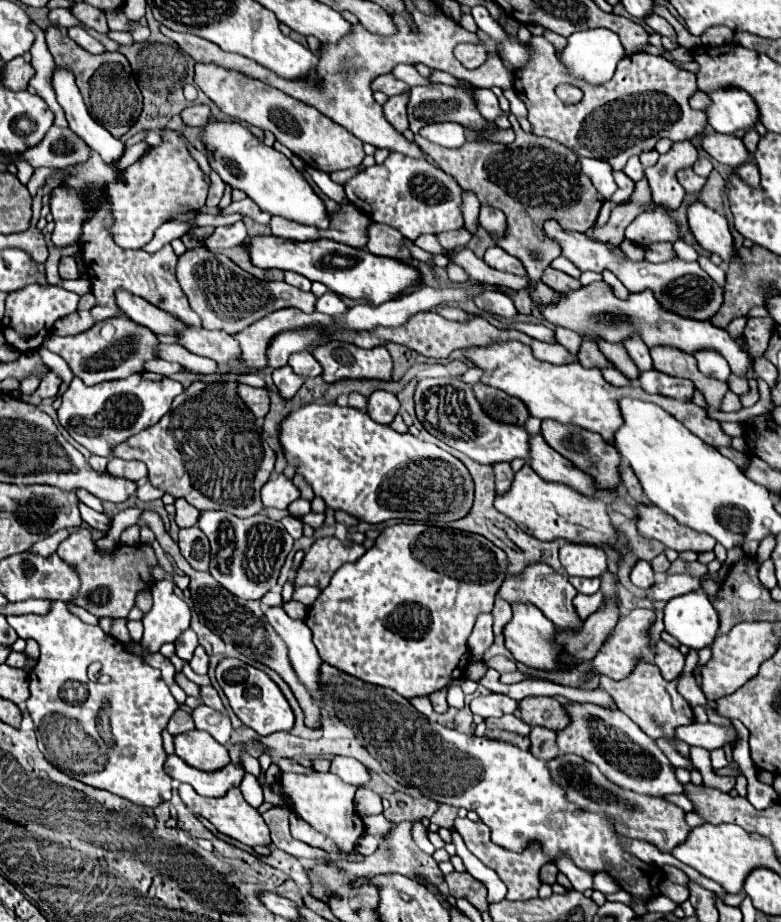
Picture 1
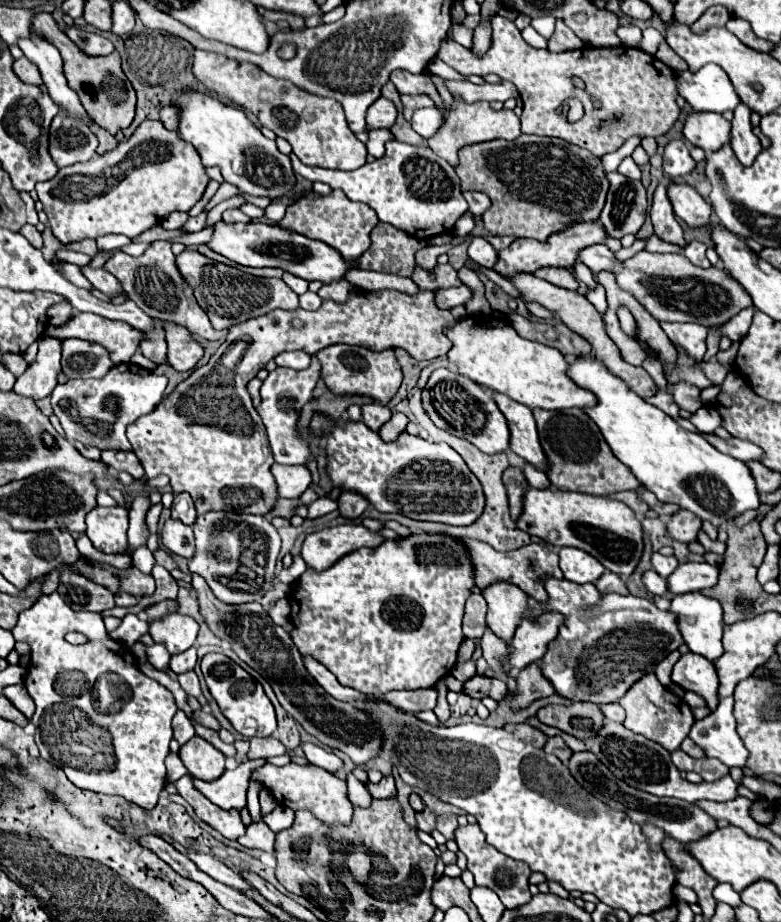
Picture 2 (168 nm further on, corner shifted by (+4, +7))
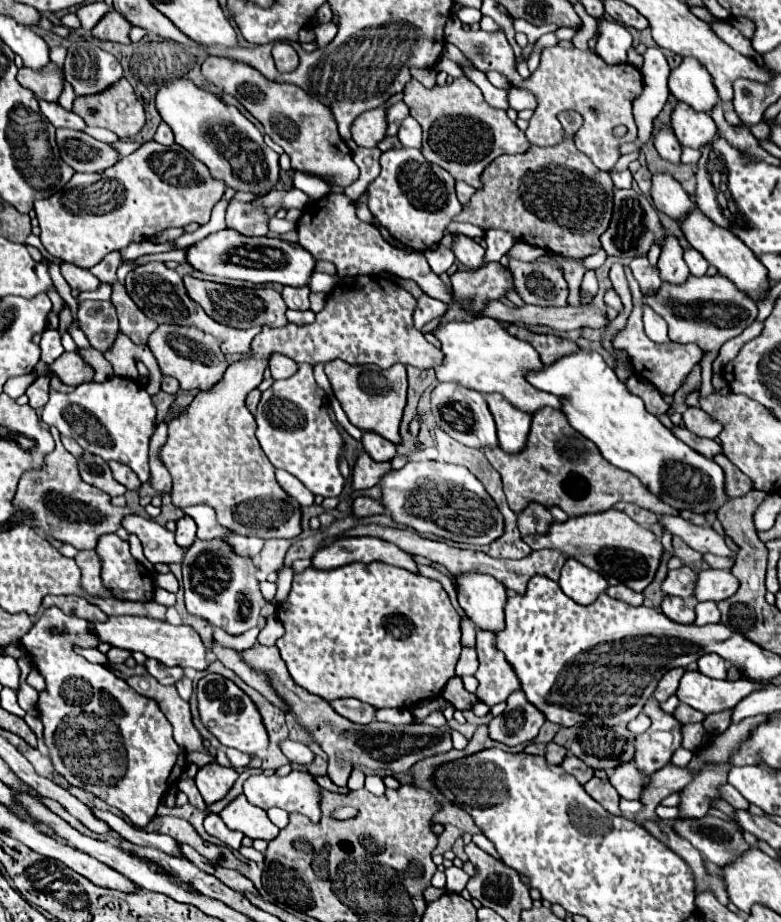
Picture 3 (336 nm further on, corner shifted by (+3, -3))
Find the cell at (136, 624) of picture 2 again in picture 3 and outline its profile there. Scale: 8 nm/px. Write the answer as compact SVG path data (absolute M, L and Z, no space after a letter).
M74 647L74 651L83 656L83 658L87 658L89 662L97 662L97 664L105 664L107 662L107 656L103 654L103 652L99 652L97 648L82 648L82 647Z

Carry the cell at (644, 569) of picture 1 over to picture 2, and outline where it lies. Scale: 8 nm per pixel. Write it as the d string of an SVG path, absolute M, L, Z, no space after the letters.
M648 570L648 572L642 576L642 580L644 580L644 586L646 586L652 594L672 600L672 594L668 592L668 584L666 584L666 580L664 580L662 576L658 576L654 570Z

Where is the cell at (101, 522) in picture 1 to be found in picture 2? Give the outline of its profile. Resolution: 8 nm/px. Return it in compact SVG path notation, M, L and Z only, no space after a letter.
M94 508L86 516L86 536L104 554L132 554L128 546L126 508Z

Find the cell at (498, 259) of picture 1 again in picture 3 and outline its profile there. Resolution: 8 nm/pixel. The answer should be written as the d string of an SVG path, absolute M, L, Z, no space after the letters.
M459 236L455 240L453 252L455 252L457 260L471 270L477 270L485 264L485 248L481 248L475 240L471 240L467 236Z

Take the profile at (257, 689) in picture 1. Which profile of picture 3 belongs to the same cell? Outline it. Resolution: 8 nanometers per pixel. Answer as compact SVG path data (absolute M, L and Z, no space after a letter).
M209 672L197 684L197 700L203 724L209 728L211 734L219 738L223 746L231 746L247 754L257 754L261 750L267 750L269 734L263 724L263 718L253 700L235 682L223 678L221 674Z

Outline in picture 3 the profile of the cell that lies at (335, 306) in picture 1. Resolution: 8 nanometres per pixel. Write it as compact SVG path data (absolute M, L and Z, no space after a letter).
M287 310L287 320L293 324L311 324L315 320L313 310Z

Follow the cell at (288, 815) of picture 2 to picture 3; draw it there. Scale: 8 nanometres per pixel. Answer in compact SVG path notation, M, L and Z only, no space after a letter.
M243 794L221 810L221 818L227 824L227 828L239 830L253 840L263 838L269 842L279 834L279 828L269 820L267 812L249 804L249 800Z

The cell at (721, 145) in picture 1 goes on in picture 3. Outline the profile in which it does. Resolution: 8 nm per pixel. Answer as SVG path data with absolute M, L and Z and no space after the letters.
M679 102L671 114L671 126L681 142L681 146L701 150L703 146L711 144L717 136L717 126L709 114L701 114L691 110L691 106L685 106Z

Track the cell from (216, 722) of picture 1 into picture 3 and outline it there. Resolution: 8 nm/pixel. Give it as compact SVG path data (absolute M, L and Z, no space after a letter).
M227 748L227 758L231 760L231 764L235 766L235 768L243 768L243 766L249 766L249 760L251 760L251 756L249 754L243 754L243 752L239 752L239 750L233 750L233 748Z

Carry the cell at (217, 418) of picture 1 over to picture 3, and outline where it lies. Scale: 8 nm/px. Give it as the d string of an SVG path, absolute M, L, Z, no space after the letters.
M353 276L353 278L343 278L335 284L331 292L331 302L325 304L325 308L317 314L313 324L305 324L305 326L287 324L283 328L263 326L261 332L251 342L251 352L243 360L229 364L223 378L211 390L199 392L185 410L181 410L175 418L167 422L169 436L159 450L159 458L173 478L173 492L171 492L173 504L179 508L207 504L215 510L217 522L235 534L259 536L259 538L297 538L301 534L301 506L297 506L297 502L293 502L293 498L289 496L285 500L285 492L275 480L275 468L265 456L255 436L257 430L255 418L245 406L247 394L261 384L263 372L273 352L287 354L297 364L303 362L325 364L335 358L341 358L349 364L375 364L379 368L391 368L393 364L401 362L427 370L441 364L445 358L443 350L429 344L423 332L417 330L413 324L415 306L417 300L407 290L403 290L385 276Z

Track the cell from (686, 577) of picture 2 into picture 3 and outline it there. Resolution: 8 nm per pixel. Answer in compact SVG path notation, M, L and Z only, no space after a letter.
M705 570L697 574L693 596L699 602L725 600L737 592L737 578L729 570Z

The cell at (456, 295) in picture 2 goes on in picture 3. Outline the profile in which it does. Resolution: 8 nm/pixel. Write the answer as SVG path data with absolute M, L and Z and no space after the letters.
M421 296L417 300L417 310L413 314L413 320L415 320L415 326L421 330L425 324L429 324L431 320L435 318L441 318L445 312L447 312L449 304L441 302L441 300L435 300L431 296Z

